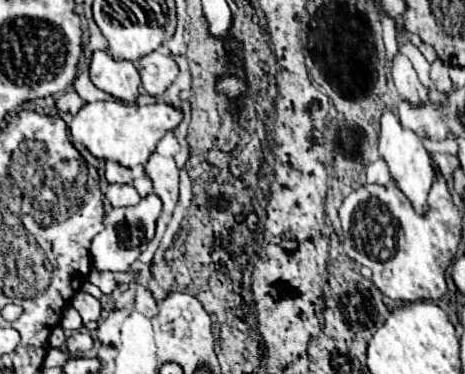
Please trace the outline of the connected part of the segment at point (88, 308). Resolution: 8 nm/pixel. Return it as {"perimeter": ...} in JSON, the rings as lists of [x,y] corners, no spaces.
{"perimeter":[[[78,291],[78,293],[74,295],[74,299],[72,299],[72,307],[80,313],[84,325],[86,325],[88,321],[98,321],[98,317],[100,317],[100,301],[94,299],[90,293]]]}

